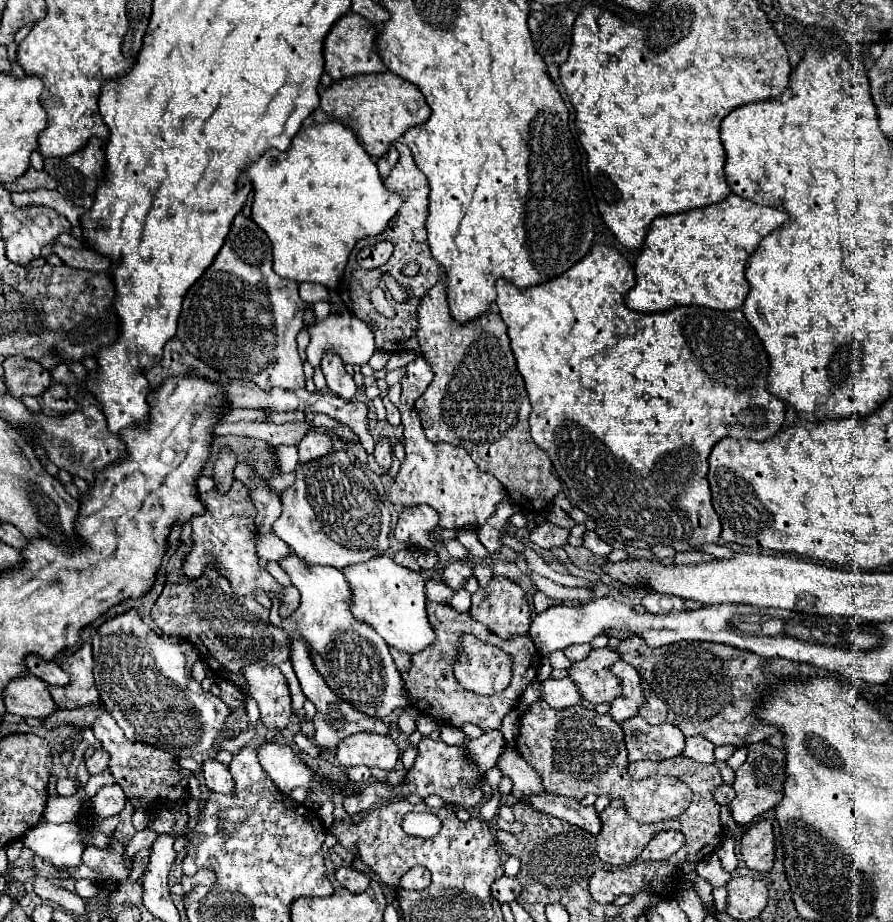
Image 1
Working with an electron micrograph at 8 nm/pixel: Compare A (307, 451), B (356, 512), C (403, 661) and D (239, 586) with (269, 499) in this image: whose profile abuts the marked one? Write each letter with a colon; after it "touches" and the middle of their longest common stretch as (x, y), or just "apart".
A: apart
B: touches (279, 513)
C: apart
D: touches (251, 500)

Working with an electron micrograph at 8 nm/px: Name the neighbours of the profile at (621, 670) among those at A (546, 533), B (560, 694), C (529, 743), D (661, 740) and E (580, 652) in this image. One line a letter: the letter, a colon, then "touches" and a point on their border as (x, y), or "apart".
A: apart
B: apart
C: touches (613, 719)
D: touches (628, 718)
E: apart

